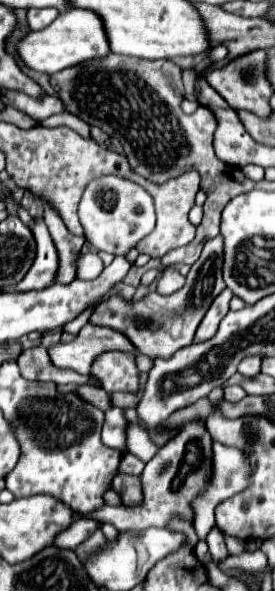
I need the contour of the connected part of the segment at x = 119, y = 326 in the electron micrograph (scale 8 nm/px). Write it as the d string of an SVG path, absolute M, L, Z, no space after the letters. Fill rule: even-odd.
M218 235L204 245L200 259L190 267L190 273L186 275L186 285L180 291L172 295L158 295L154 291L140 301L126 301L120 295L110 295L96 305L90 323L124 333L142 355L148 355L152 359L168 359L176 351L180 351L180 347L188 347L192 343L202 317L222 289L226 289L226 285L222 279L222 237Z

